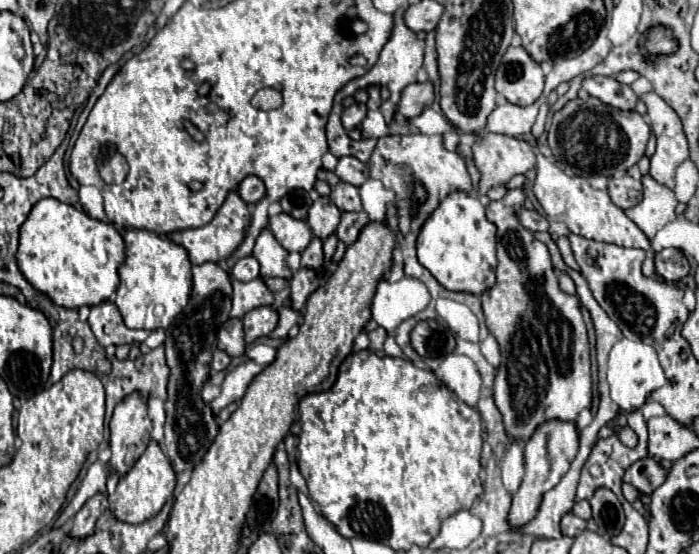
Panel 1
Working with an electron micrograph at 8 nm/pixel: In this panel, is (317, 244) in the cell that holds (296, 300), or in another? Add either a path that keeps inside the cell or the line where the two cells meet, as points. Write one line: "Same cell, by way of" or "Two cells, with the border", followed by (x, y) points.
Two cells, with the border (301, 267), (308, 267), (311, 269), (321, 271)

